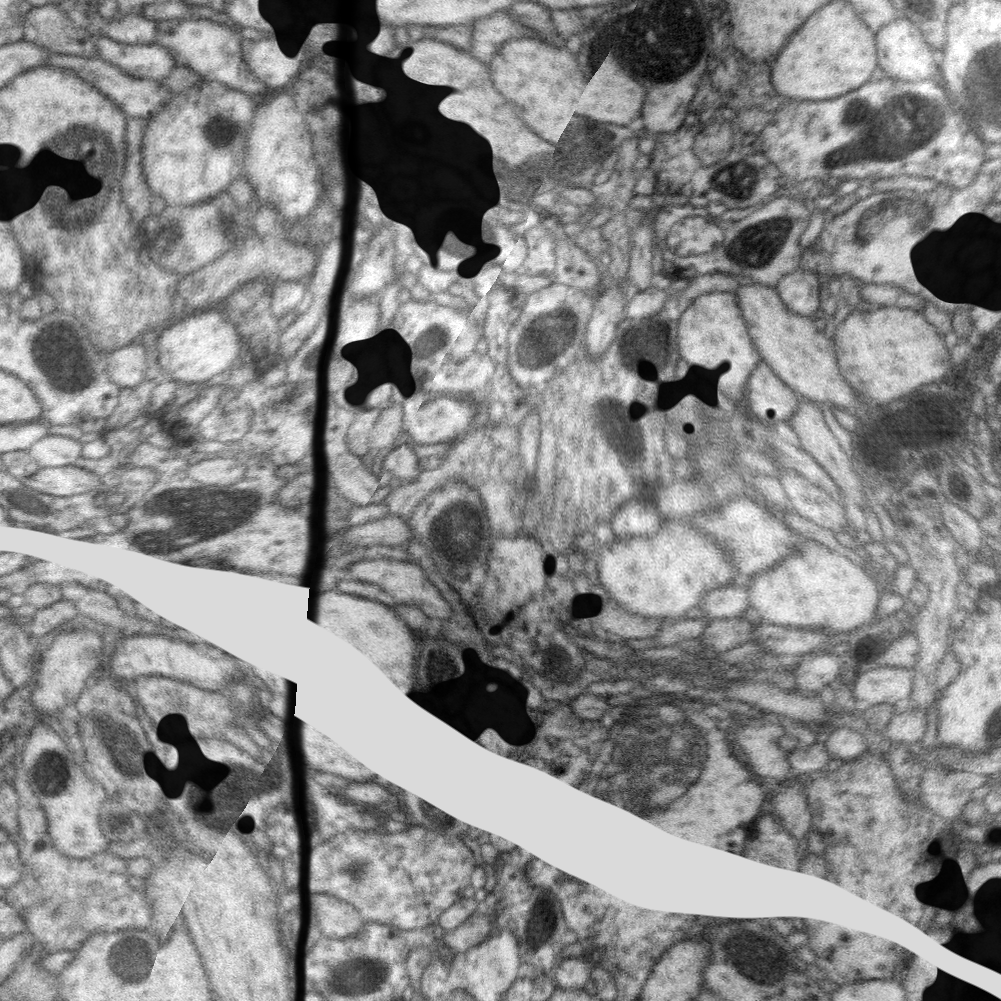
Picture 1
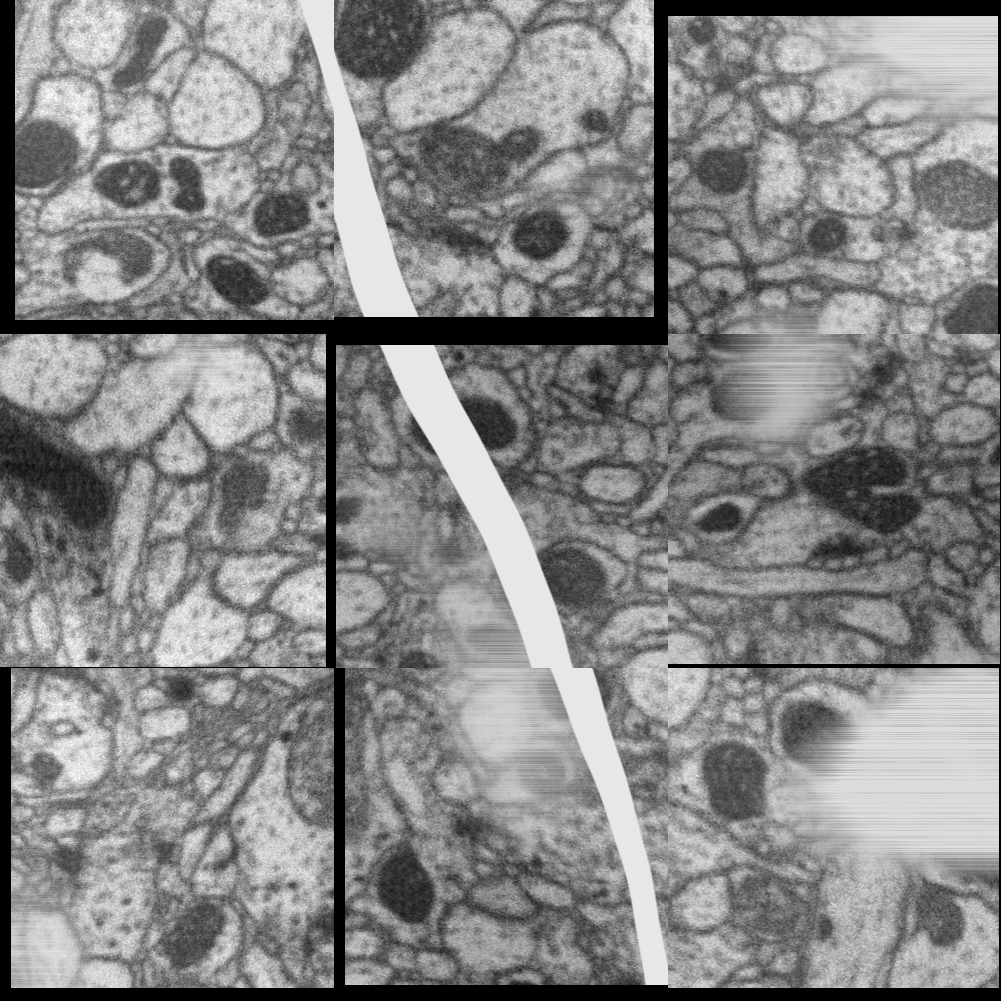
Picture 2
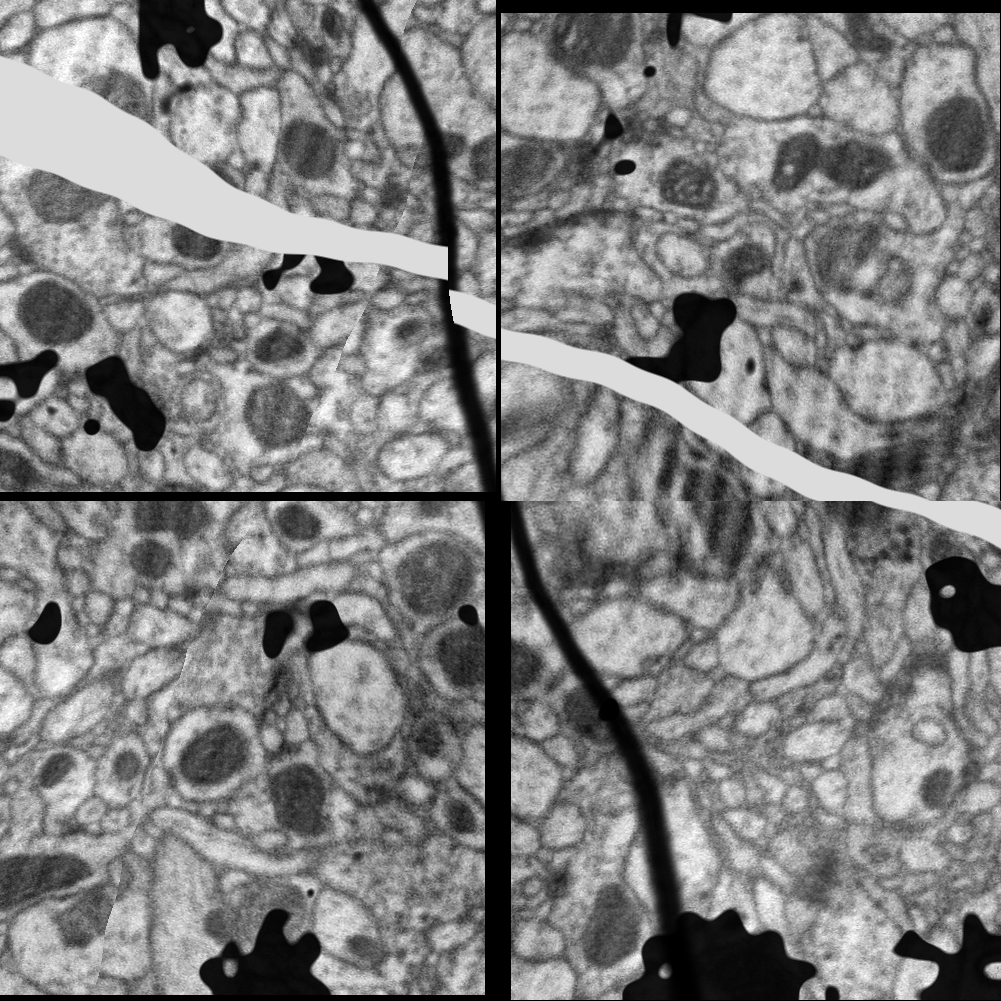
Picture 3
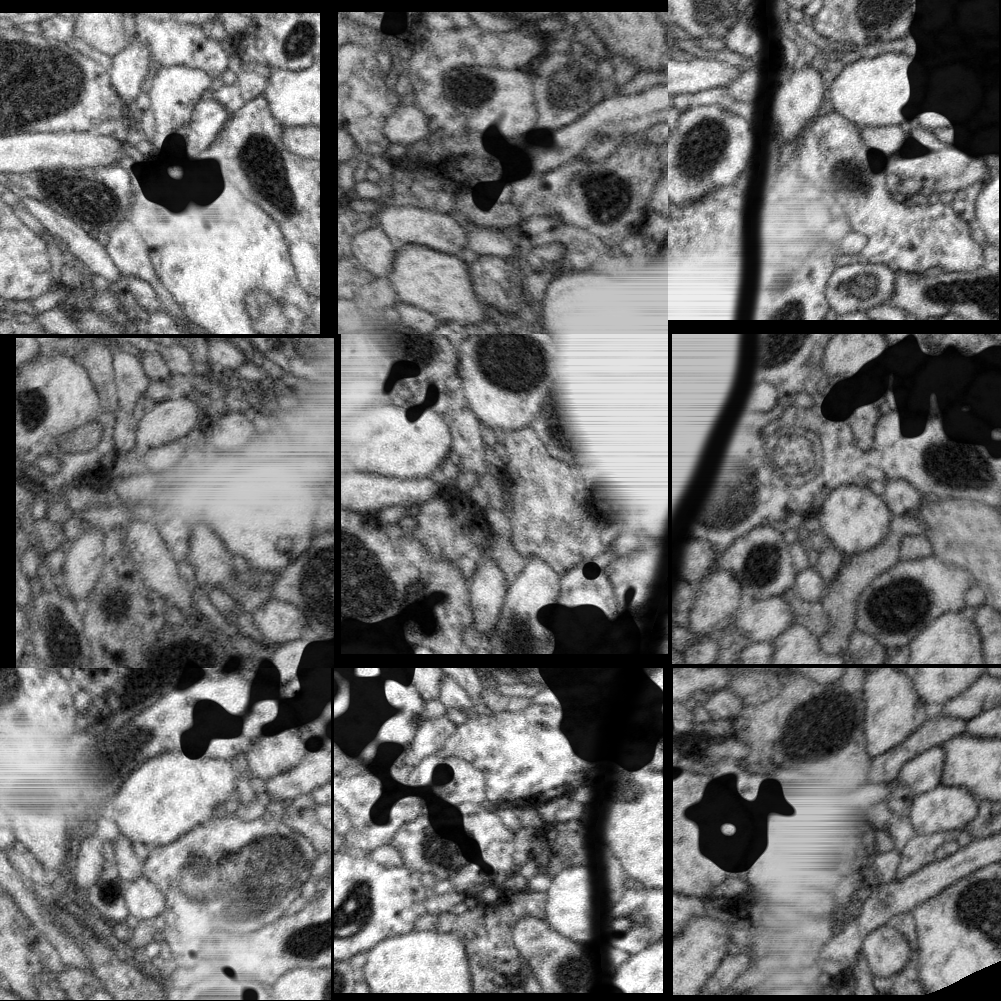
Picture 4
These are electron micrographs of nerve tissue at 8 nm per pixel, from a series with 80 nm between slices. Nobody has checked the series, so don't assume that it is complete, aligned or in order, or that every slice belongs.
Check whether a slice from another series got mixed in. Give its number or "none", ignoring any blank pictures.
none

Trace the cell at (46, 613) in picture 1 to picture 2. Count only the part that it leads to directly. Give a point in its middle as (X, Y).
(940, 573)

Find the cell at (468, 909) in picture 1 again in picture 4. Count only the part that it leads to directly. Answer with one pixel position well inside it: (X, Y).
(407, 126)

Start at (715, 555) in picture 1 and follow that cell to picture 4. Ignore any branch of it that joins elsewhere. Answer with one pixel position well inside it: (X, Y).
(394, 440)

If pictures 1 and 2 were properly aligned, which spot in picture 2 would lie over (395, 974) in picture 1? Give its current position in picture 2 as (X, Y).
(628, 956)

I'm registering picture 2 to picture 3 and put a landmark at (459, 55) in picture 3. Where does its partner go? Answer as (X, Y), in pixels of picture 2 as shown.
(513, 46)

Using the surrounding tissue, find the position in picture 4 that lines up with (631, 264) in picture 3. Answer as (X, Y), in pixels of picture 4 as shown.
(483, 756)

